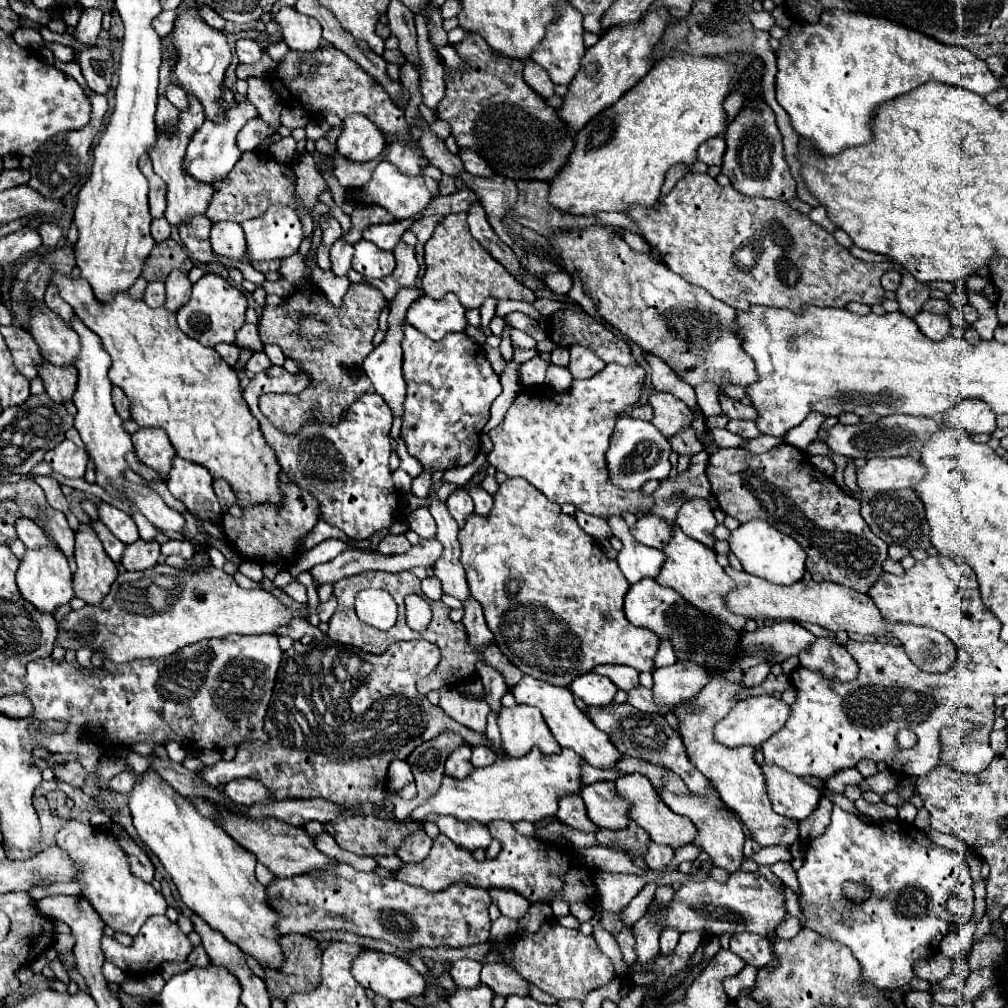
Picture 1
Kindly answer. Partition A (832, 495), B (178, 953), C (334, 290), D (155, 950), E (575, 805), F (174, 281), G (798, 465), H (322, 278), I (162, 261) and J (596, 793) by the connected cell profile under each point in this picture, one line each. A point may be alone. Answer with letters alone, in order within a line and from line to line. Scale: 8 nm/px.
A G
B D
C H
E
F
I
J

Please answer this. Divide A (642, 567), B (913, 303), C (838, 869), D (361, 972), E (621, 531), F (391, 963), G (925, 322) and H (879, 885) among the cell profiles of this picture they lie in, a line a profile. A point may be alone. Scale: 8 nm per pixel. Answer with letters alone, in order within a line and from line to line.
A E
B
C H
D F
G

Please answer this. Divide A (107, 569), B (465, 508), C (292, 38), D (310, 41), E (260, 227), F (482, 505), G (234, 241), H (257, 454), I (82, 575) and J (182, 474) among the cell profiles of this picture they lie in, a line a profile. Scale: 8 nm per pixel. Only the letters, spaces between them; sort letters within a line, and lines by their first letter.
A I
B
C D
E
F
G
H
J

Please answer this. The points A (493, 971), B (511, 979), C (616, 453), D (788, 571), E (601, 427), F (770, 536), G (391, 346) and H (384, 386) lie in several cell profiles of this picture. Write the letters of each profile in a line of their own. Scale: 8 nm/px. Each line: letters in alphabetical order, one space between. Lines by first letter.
A B
C
D F
E
G H

